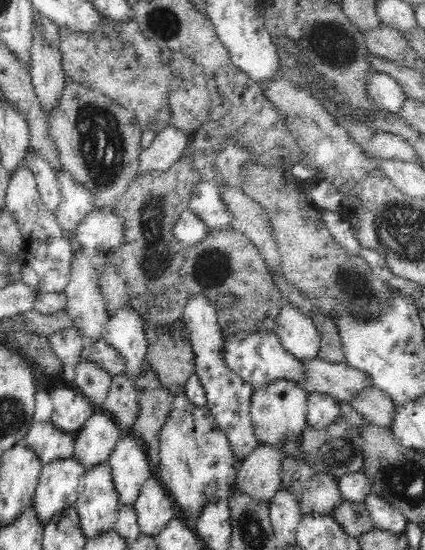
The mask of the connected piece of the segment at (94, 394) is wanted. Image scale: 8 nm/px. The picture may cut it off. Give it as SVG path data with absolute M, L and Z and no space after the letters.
M81 360L76 368L75 389L83 393L93 407L105 403L112 381L112 376L93 360Z

